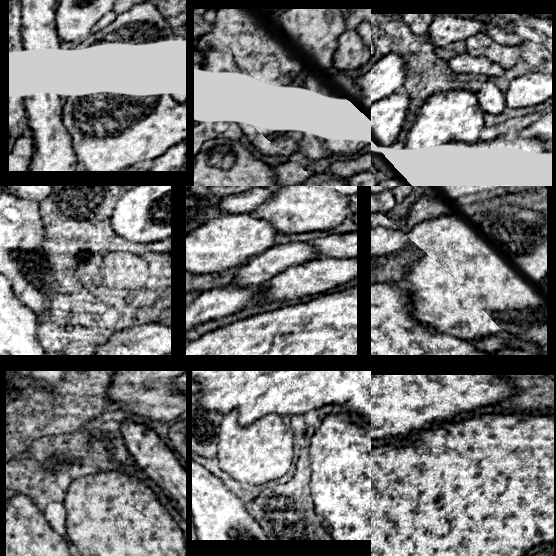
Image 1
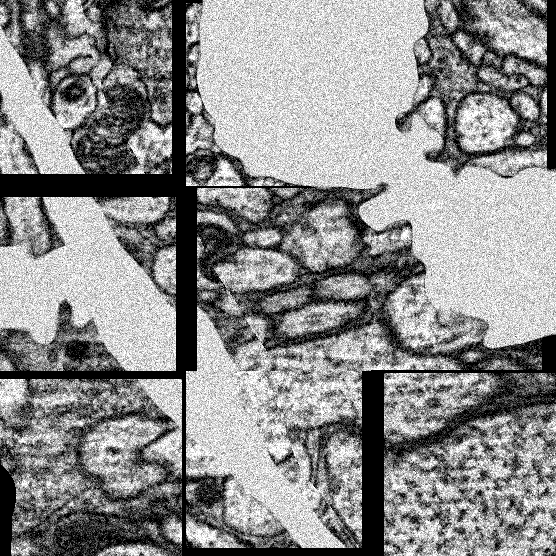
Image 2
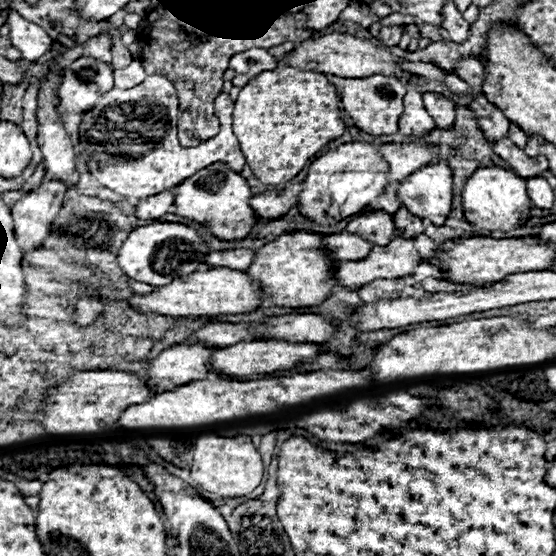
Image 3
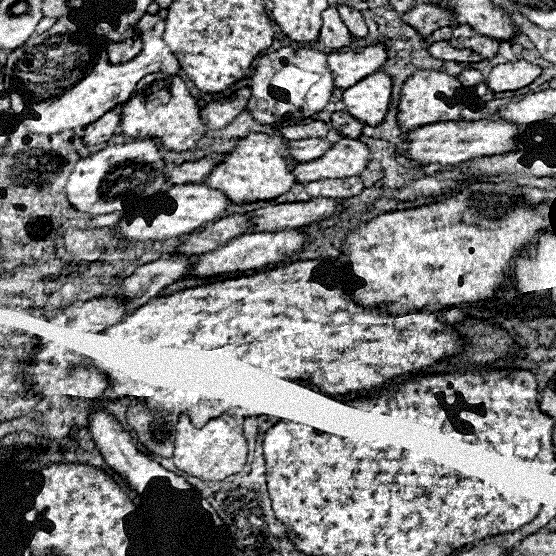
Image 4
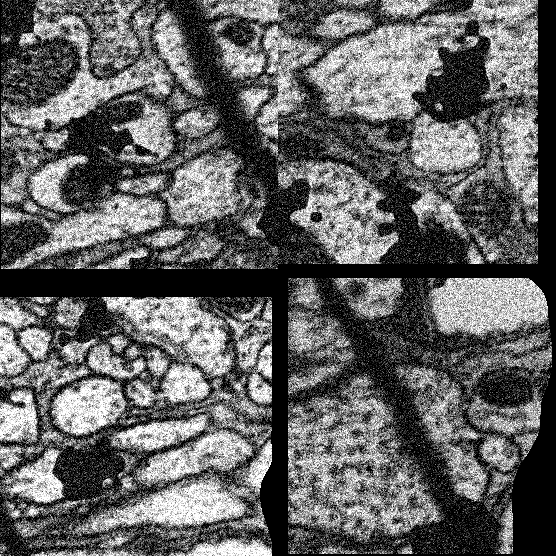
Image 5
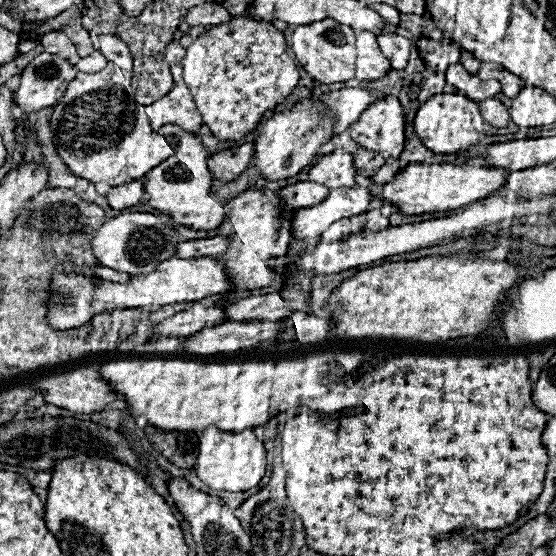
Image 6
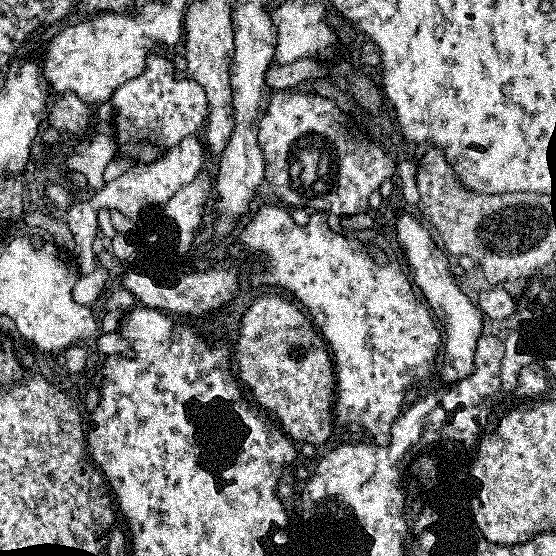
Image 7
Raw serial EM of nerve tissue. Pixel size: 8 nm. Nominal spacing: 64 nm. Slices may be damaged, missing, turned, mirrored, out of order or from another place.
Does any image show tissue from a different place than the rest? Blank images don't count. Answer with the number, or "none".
7

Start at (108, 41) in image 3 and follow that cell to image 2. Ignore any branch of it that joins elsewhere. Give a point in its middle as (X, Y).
(83, 65)

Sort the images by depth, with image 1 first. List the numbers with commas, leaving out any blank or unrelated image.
1, 4, 2, 3, 6, 5

